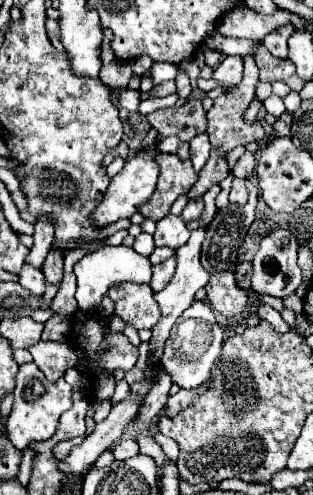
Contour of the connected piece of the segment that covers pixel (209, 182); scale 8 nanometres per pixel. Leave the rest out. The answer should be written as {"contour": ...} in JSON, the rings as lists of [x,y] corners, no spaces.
{"contour":[[[211,154],[209,162],[205,164],[205,168],[199,172],[199,180],[189,190],[189,198],[205,194],[213,184],[219,184],[221,180],[225,180],[227,174],[229,174],[227,158],[217,158],[217,154]]]}

